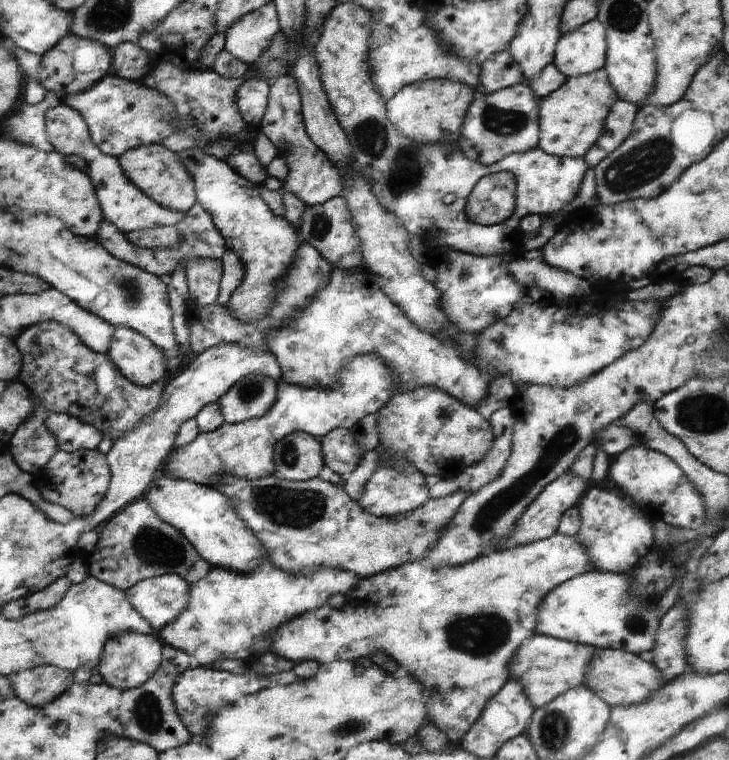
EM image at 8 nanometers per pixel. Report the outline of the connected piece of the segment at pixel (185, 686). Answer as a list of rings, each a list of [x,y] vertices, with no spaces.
[[[199,666],[194,669],[188,668],[182,676],[178,676],[173,689],[173,698],[182,724],[189,730],[193,739],[200,740],[210,736],[213,718],[216,714],[241,696],[249,695],[250,692],[258,692],[268,686],[289,685],[298,678],[292,671],[282,671],[273,675],[257,675],[254,672],[248,674],[248,672],[234,674]]]

